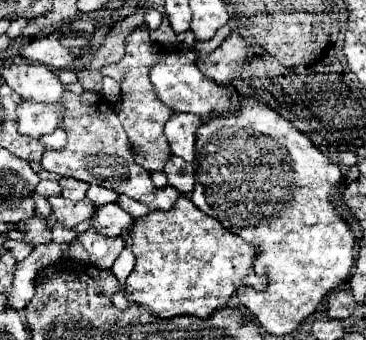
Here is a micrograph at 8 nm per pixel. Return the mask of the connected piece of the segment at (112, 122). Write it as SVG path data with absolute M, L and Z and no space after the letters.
M83 90L81 94L63 92L61 100L53 104L21 100L17 106L17 124L19 124L19 132L31 138L41 138L45 134L51 134L53 130L57 130L57 124L61 124L61 128L67 132L67 144L63 148L43 150L41 166L47 172L59 176L71 176L87 184L97 184L115 190L117 194L125 194L145 204L149 210L167 210L181 196L171 186L157 190L153 186L149 172L145 168L139 168L139 164L135 164L129 150L127 134L123 132L123 126L115 110L107 104L107 100L101 94L89 90Z

